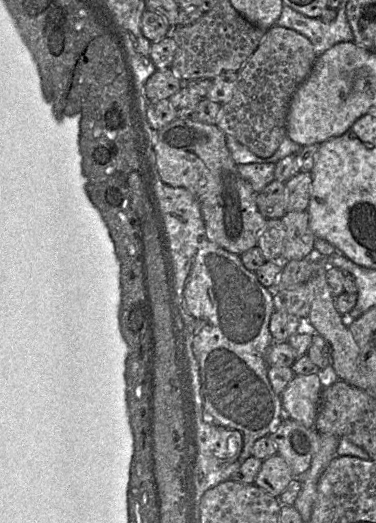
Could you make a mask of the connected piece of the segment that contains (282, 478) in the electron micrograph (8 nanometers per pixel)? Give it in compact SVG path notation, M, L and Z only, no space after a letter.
M275 454L262 461L254 484L278 498L293 479L288 464L280 455Z

